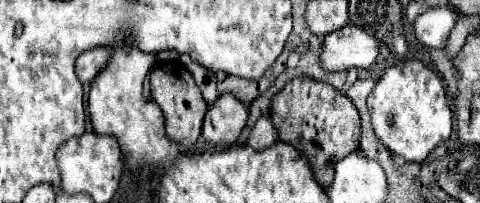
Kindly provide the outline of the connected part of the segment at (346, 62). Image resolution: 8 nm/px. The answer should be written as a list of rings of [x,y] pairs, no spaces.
[[[348,24],[324,38],[324,50],[320,54],[326,70],[368,70],[378,56],[378,40],[364,30]]]

